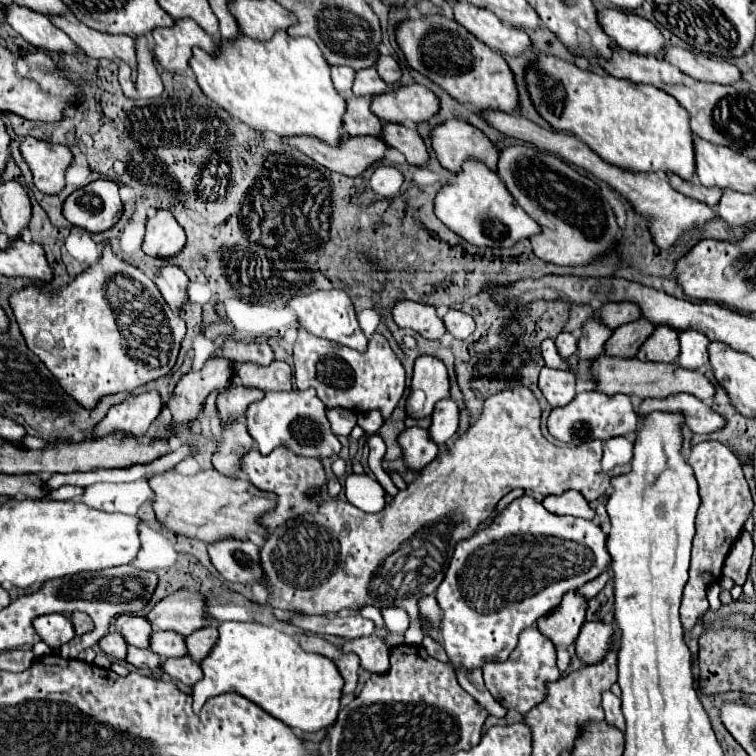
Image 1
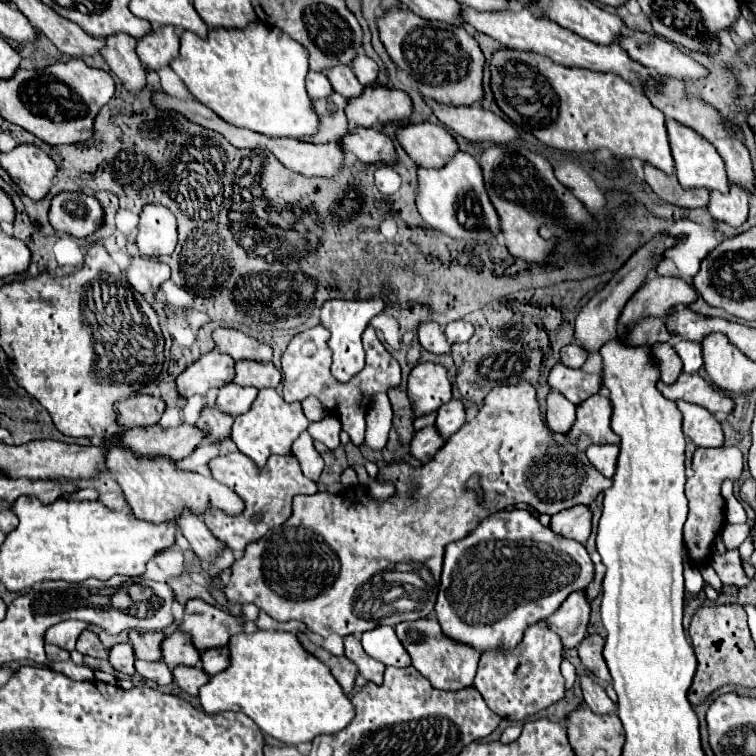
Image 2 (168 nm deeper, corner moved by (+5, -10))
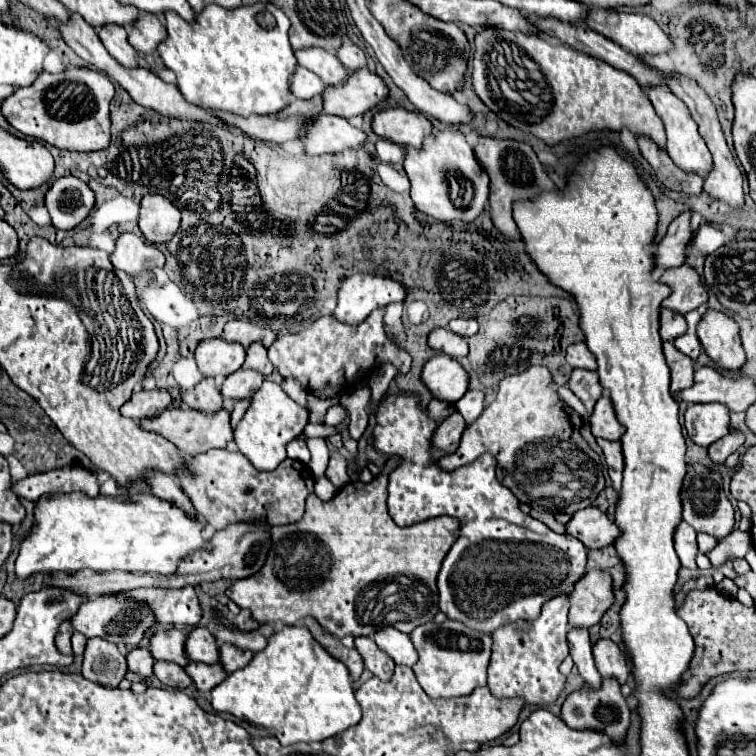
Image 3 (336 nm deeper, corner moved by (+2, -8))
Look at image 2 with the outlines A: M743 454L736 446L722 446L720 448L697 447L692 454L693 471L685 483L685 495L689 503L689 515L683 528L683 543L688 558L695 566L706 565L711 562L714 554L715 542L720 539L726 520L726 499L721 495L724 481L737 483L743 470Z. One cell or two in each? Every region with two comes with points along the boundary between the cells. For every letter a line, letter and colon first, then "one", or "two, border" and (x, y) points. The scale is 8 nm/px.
A: one

